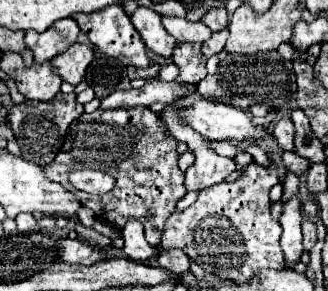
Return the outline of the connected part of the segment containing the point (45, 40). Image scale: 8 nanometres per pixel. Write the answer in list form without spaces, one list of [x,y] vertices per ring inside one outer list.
[[[61,19],[43,33],[27,31],[25,43],[33,51],[35,61],[45,63],[51,61],[55,55],[63,53],[65,49],[69,49],[77,41],[77,35],[79,35],[77,23],[73,23],[73,19]]]

